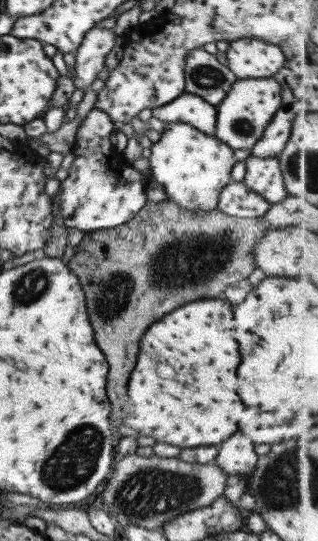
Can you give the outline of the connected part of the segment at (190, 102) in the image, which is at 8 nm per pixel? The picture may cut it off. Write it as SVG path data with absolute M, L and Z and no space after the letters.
M185 91L171 103L151 110L151 117L163 124L185 123L205 135L214 136L215 133L215 106Z

